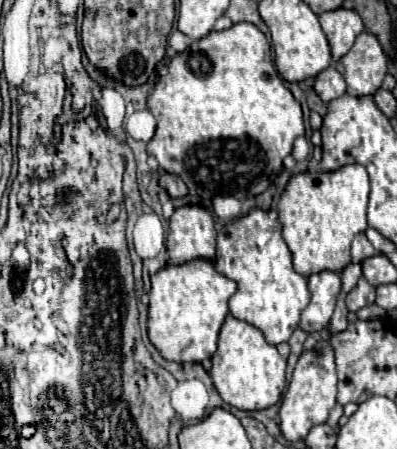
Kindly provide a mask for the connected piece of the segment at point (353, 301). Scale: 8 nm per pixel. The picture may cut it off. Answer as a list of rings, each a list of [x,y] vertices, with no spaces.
[[[359,278],[357,286],[347,294],[347,308],[351,312],[357,312],[359,308],[363,308],[367,304],[367,292],[375,292],[375,286],[371,286],[365,278]]]

